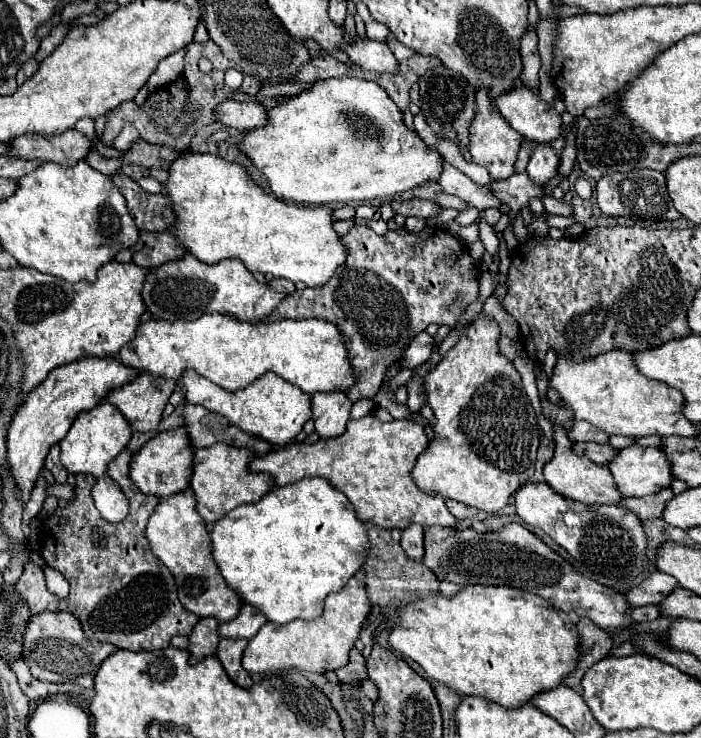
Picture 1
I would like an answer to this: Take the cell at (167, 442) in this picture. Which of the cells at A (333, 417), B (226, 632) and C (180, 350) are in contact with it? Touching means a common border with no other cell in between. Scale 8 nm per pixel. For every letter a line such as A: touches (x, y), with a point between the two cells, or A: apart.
A: apart
B: apart
C: apart

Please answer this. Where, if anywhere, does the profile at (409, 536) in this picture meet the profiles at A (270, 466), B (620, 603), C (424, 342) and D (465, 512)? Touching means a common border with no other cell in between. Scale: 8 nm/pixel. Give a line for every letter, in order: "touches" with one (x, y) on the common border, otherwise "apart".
A: touches (412, 524)
B: touches (423, 545)
C: apart
D: apart

